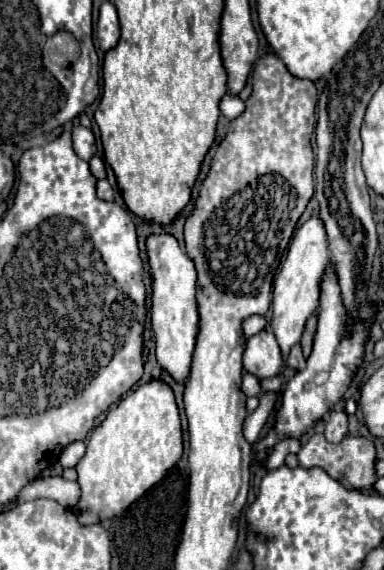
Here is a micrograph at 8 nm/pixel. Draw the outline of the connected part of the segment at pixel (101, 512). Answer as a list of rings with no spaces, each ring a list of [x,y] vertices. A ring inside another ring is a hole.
[[[151,380],[127,394],[117,408],[109,410],[101,426],[87,442],[87,452],[75,466],[81,498],[77,510],[79,524],[101,524],[107,518],[121,516],[139,500],[165,472],[177,464],[183,454],[183,434],[173,390],[161,380]]]

